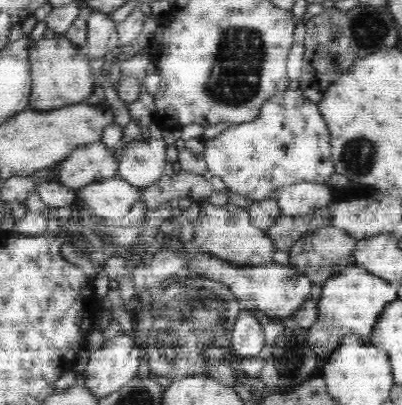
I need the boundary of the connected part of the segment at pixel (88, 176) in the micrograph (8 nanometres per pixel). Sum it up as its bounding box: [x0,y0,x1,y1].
[58,142,119,194]

